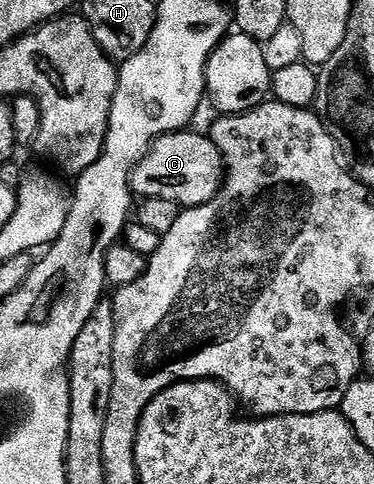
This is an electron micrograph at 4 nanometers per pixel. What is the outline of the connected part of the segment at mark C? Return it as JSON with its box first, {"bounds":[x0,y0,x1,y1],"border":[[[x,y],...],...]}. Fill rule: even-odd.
{"bounds":[130,130,224,209],"border":[[[183,130],[159,136],[130,172],[130,190],[135,197],[168,198],[183,209],[207,204],[222,189],[224,165],[220,150],[209,135]]]}

